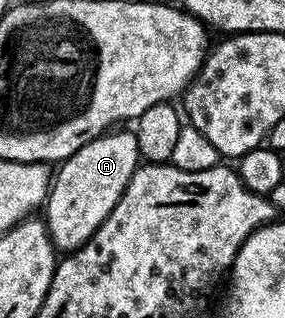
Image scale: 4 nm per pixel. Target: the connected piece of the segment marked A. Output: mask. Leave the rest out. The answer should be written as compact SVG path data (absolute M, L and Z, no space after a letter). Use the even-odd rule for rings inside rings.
M118 128L92 139L57 167L44 203L44 221L46 231L59 251L73 252L81 248L96 228L104 224L120 196L124 196L128 180L132 180L140 165L137 133L126 129L130 128Z

